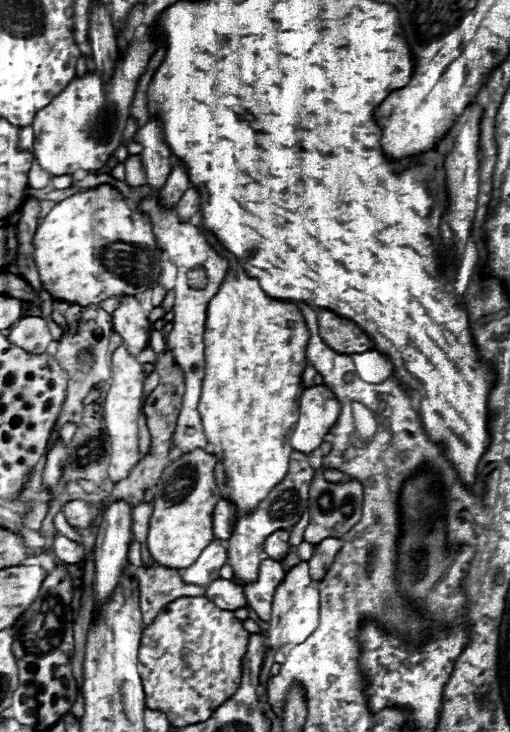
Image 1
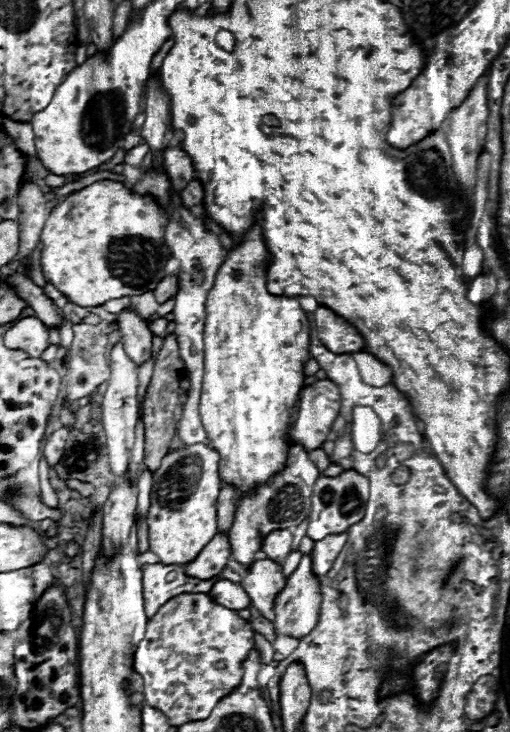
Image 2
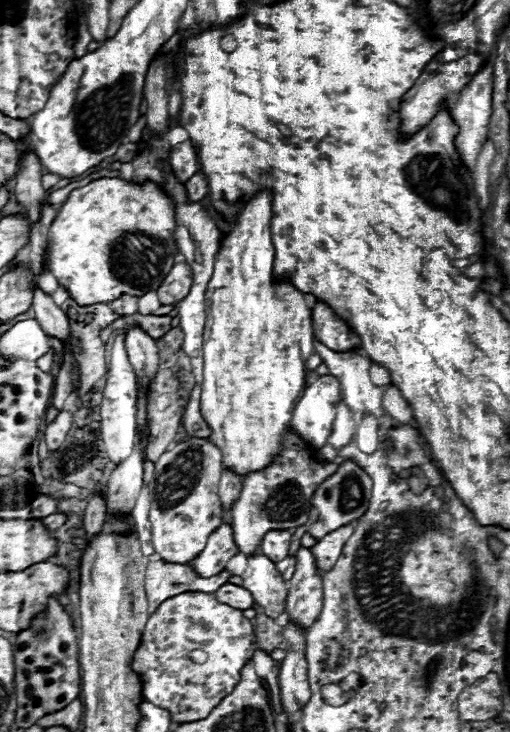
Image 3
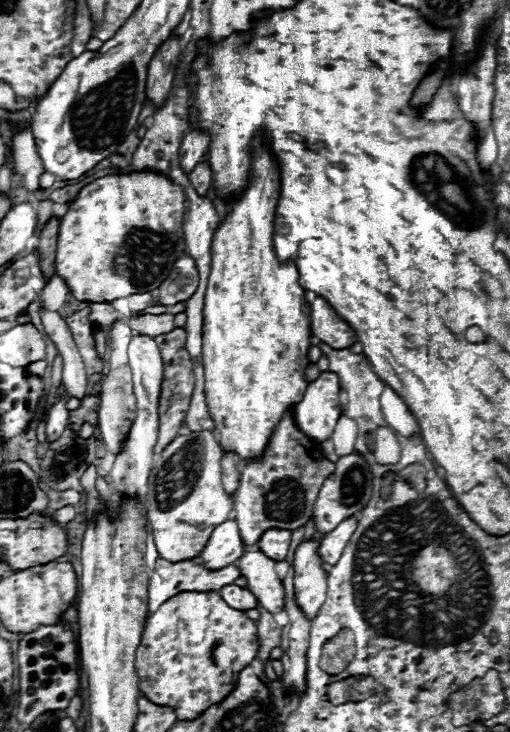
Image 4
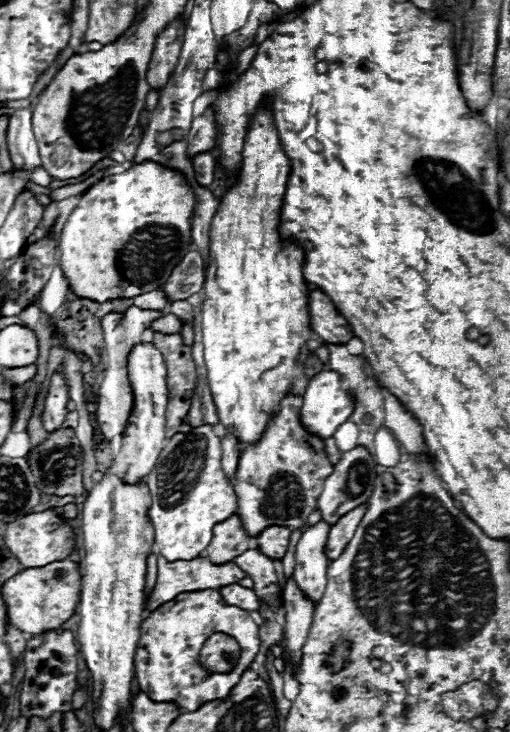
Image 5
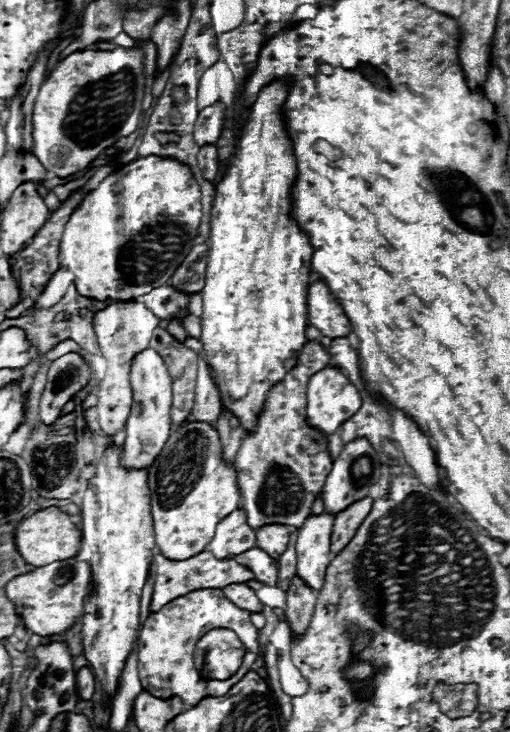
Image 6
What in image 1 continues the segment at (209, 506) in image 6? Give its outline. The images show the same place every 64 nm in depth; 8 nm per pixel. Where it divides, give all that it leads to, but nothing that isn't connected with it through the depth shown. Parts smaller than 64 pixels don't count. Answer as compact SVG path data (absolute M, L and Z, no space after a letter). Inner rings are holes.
M194 450L170 462L162 478L158 480L158 486L154 488L154 512L150 516L150 528L148 528L148 550L160 566L172 566L176 570L188 568L192 562L196 562L200 552L214 540L212 514L216 502L220 500L220 490L214 480L214 466L216 458L212 454L206 454L204 450Z

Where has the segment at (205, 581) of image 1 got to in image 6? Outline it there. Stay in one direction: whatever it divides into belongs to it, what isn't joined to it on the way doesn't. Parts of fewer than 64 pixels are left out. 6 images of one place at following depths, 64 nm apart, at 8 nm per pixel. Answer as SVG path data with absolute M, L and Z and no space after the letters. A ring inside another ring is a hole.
M234 510L232 514L228 514L228 518L224 518L216 526L216 534L206 550L212 550L212 554L216 554L216 558L230 558L230 556L242 554L244 550L250 550L252 546L256 546L256 532L246 524L244 510Z

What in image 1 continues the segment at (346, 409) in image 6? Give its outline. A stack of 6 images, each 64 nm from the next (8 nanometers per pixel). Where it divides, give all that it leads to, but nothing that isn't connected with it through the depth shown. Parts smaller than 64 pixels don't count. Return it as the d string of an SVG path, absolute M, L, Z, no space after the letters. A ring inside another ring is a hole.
M322 384L306 388L300 396L300 418L290 436L290 446L296 452L310 454L332 430L340 416L340 404L334 394Z

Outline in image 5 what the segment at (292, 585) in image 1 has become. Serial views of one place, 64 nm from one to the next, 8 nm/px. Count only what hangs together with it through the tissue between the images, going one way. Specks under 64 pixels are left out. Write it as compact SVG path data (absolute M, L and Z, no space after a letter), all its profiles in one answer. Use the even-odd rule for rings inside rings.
M318 522L312 528L304 528L304 534L296 546L296 568L292 578L300 586L302 594L316 606L326 590L326 568L330 560L324 554L330 526Z

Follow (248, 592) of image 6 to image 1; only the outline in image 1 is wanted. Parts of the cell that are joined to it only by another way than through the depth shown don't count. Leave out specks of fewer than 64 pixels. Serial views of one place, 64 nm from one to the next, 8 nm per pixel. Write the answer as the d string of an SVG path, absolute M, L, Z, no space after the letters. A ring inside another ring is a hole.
M224 578L208 584L208 590L204 592L204 596L214 606L220 606L220 610L238 610L238 608L246 606L244 588L232 580L224 580Z

